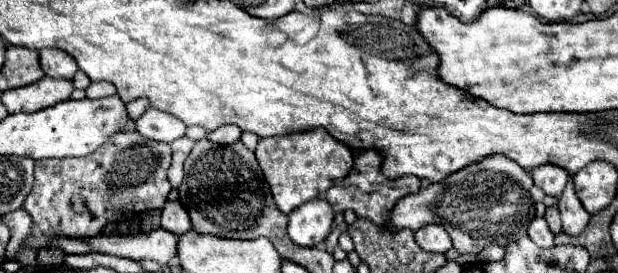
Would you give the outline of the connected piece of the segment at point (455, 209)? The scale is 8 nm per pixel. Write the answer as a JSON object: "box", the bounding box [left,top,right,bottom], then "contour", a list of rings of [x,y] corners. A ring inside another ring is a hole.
{"box":[387,155,535,255],"contour":[[[491,155],[463,167],[441,183],[403,197],[395,205],[387,229],[417,231],[429,223],[439,223],[451,235],[453,249],[459,255],[477,255],[481,251],[481,239],[489,241],[491,237],[501,237],[501,243],[509,243],[527,235],[527,227],[535,217],[535,201],[529,195],[531,187],[531,173],[503,155]]]}

